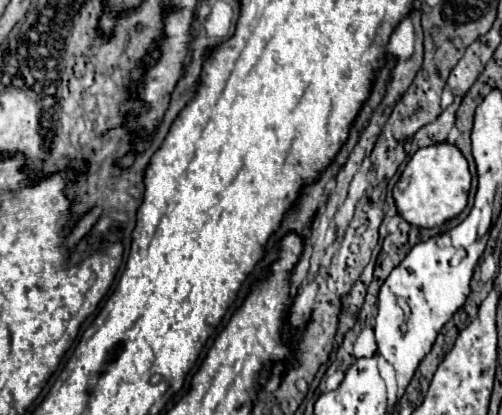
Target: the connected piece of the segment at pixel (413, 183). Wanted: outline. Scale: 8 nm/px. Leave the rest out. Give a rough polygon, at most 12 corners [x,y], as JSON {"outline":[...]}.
{"outline":[[456,144],[420,148],[394,186],[400,216],[434,228],[468,204]]}

